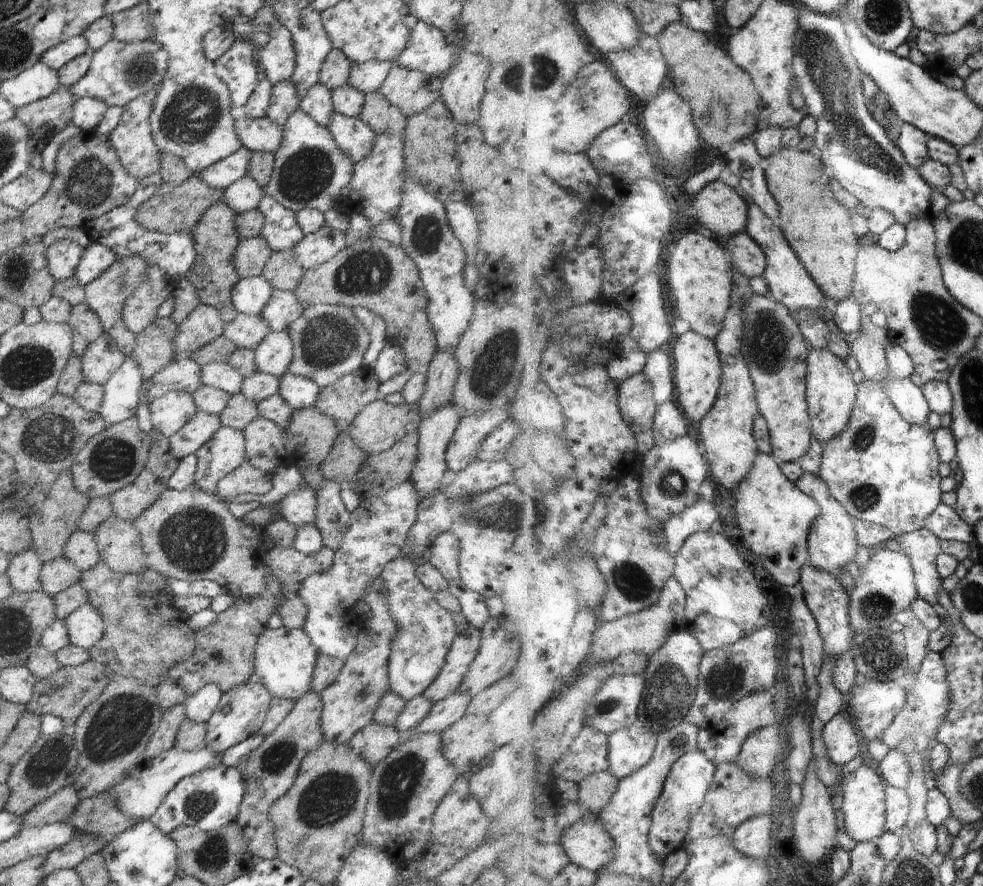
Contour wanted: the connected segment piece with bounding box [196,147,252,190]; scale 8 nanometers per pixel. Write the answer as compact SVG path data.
M241 147L231 156L216 162L212 167L206 168L196 176L210 187L226 190L232 183L248 175L251 157L252 153L245 147Z

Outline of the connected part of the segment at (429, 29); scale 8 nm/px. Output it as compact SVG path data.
M419 21L414 28L409 30L406 48L404 48L404 51L394 60L393 64L410 71L418 70L430 77L444 78L455 63L457 50L455 44L450 43L438 28Z

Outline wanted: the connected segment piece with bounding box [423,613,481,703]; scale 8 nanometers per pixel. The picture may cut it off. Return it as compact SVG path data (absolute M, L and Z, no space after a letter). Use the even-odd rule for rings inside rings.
M461 613L454 614L453 620L456 637L445 657L444 667L423 693L423 696L432 703L439 702L458 691L458 686L462 684L464 674L468 672L480 647L481 630L469 624Z

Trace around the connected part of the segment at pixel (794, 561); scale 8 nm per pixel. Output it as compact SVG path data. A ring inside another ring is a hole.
M760 454L756 468L740 482L735 494L739 528L742 529L746 544L766 560L764 567L770 576L782 586L801 584L802 568L810 562L809 548L811 533L823 509L814 497L804 493L799 486L783 472L774 455ZM766 552L766 558L764 558Z

